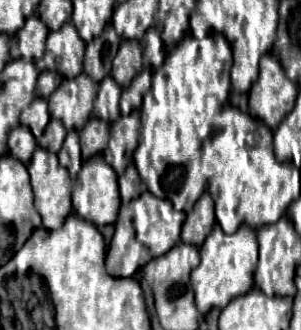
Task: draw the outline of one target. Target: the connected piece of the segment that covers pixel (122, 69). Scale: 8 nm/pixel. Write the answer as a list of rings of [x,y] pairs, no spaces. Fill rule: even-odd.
[[[121,41],[119,53],[113,59],[113,79],[121,85],[127,87],[129,81],[143,69],[141,65],[141,43],[139,41]]]

